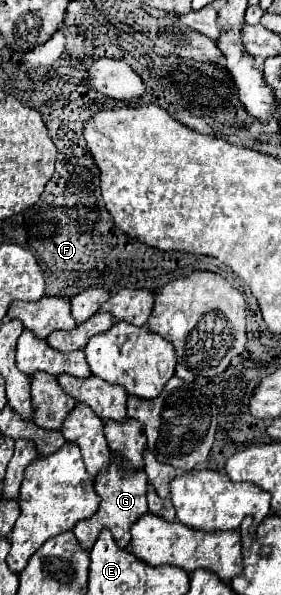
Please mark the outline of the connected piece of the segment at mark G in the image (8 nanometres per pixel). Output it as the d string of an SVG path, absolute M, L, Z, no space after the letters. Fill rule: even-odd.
M112 459L108 471L100 473L96 479L94 479L94 489L96 493L100 495L100 507L98 507L98 513L94 517L90 517L88 521L82 521L78 523L72 533L76 535L78 543L82 549L90 551L92 545L96 543L100 531L108 529L112 535L114 535L114 541L118 543L120 549L126 549L128 543L130 543L130 527L142 517L148 513L148 507L146 507L146 489L148 489L148 479L146 479L146 473L144 471L134 471L134 473L124 473L120 471L120 465L118 461Z

